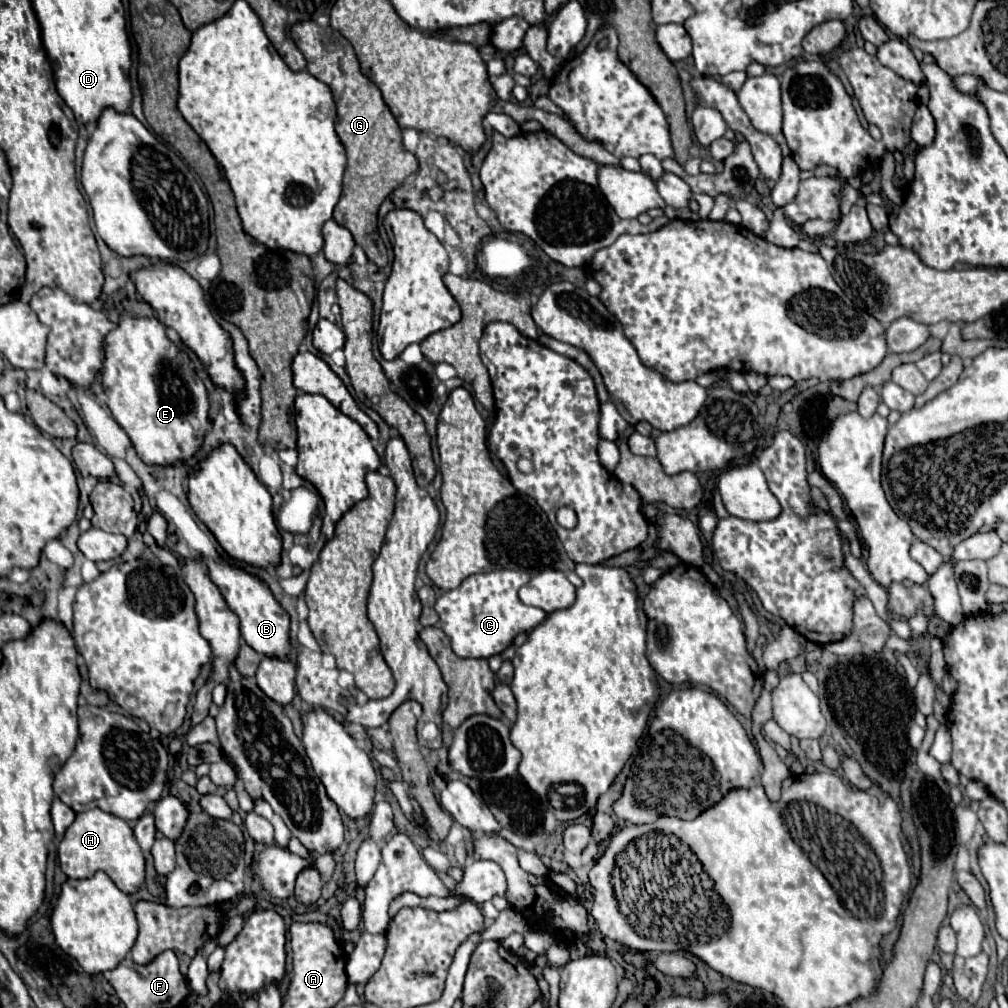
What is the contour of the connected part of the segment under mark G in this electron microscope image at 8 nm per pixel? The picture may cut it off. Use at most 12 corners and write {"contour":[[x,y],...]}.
{"contour":[[291,26],[307,70],[333,90],[347,150],[333,218],[377,266],[381,202],[417,158],[353,46]]}

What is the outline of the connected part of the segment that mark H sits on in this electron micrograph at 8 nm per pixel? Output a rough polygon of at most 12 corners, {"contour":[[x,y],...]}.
{"contour":[[99,808],[59,844],[75,880],[103,870],[125,894],[145,882],[133,828]]}

